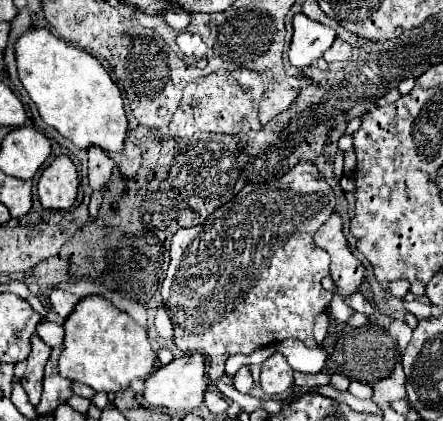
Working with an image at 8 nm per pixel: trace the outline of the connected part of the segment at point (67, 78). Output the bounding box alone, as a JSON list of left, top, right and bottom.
[16,28,128,152]

